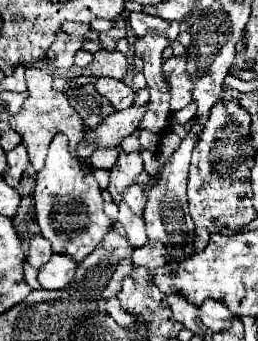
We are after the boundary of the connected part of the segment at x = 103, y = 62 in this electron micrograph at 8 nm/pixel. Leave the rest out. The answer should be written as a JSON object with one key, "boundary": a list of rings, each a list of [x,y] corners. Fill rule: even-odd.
{"boundary":[[[98,50],[94,52],[92,62],[82,68],[84,76],[96,76],[96,78],[116,78],[116,80],[124,80],[128,72],[128,58],[114,50],[114,52],[106,52],[106,50]]]}

